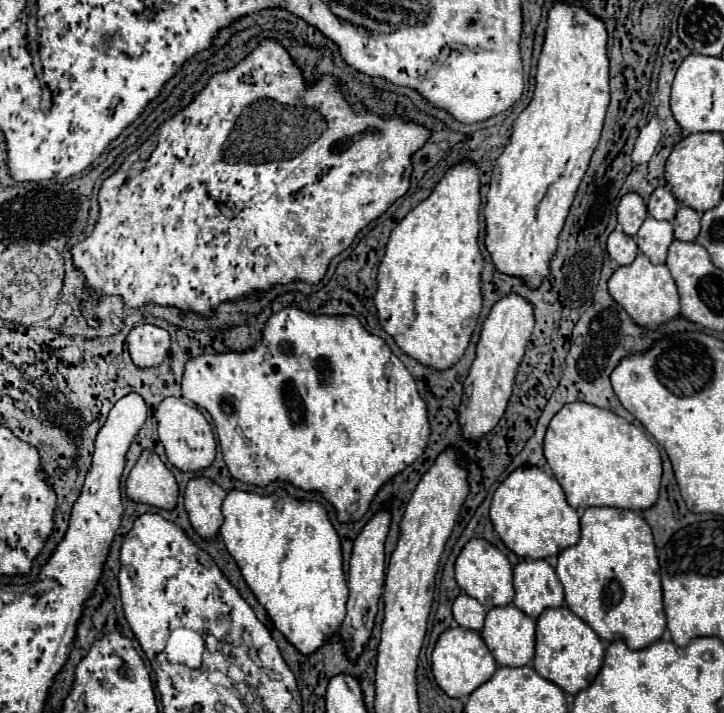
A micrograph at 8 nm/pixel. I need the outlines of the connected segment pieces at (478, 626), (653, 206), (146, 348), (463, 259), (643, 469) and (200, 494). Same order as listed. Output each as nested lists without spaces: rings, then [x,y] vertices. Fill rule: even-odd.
[[[459,595],[453,603],[453,617],[455,621],[465,627],[465,629],[471,629],[471,631],[481,631],[483,629],[483,621],[485,621],[485,615],[487,611],[483,609],[483,605],[469,597],[469,595]]]
[[[659,187],[653,191],[653,195],[647,201],[647,211],[653,219],[659,221],[671,221],[679,209],[677,199],[673,197],[669,187]]]
[[[141,325],[129,333],[129,353],[137,367],[159,365],[169,351],[169,333],[153,325]]]
[[[469,161],[455,165],[447,171],[447,175],[439,181],[429,199],[421,201],[415,209],[407,213],[407,217],[391,231],[385,255],[377,273],[377,291],[375,291],[375,307],[381,327],[393,341],[401,347],[401,351],[421,365],[445,371],[451,369],[461,355],[465,353],[471,335],[477,327],[477,317],[481,311],[481,267],[483,257],[479,253],[477,233],[479,233],[479,175],[477,167]]]
[[[589,403],[565,405],[549,423],[543,453],[573,509],[651,509],[659,499],[661,455],[647,435],[623,417]]]
[[[197,477],[187,483],[185,511],[195,533],[203,539],[213,539],[223,523],[221,505],[227,493],[207,477]]]

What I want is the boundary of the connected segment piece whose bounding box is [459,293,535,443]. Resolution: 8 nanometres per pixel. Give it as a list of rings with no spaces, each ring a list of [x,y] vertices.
[[[513,293],[503,297],[503,301],[497,301],[483,321],[475,361],[463,383],[463,393],[467,395],[467,399],[463,399],[459,407],[459,427],[467,443],[477,443],[503,417],[513,391],[517,367],[523,359],[525,345],[533,331],[533,323],[533,307]]]

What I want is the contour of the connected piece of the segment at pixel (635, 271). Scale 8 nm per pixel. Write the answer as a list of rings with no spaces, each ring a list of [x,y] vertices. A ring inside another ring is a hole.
[[[639,253],[631,265],[619,267],[609,279],[609,295],[629,313],[629,317],[645,331],[655,331],[659,325],[679,317],[679,295],[675,281],[665,265],[651,265],[651,261]]]

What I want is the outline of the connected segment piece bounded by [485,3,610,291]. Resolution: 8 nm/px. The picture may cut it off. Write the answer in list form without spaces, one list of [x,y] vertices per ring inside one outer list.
[[[555,3],[555,7],[549,11],[545,43],[537,63],[533,99],[515,119],[509,145],[503,149],[493,167],[485,205],[485,247],[499,273],[521,277],[523,283],[533,291],[539,289],[543,279],[551,273],[549,263],[557,251],[559,233],[567,219],[577,187],[587,171],[589,159],[599,143],[603,119],[610,103],[610,63],[605,47],[607,31],[599,19],[591,17],[581,5]]]

